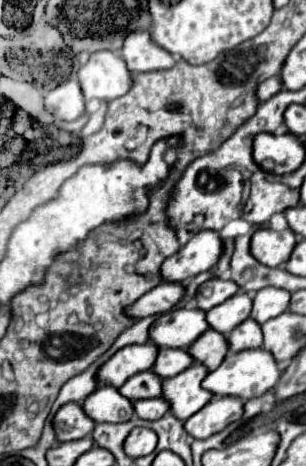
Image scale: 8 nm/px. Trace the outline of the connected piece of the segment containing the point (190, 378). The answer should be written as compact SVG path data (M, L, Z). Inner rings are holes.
M195 361L195 365L179 373L179 377L169 377L167 381L163 381L163 399L169 403L171 407L169 411L175 413L179 421L189 419L213 397L209 391L201 387L201 381L205 375L207 375L207 369Z

